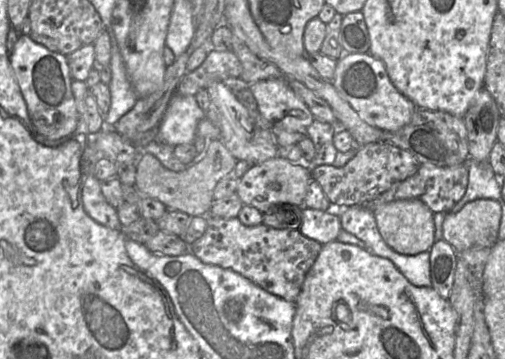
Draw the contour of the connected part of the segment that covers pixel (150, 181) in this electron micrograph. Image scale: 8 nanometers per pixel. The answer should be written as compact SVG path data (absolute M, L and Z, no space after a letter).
M221 139L208 141L200 161L179 172L165 168L154 155L141 152L136 162L135 187L141 195L160 201L167 210L177 210L190 217L206 216L214 202L215 186L221 179L232 174L237 161Z

